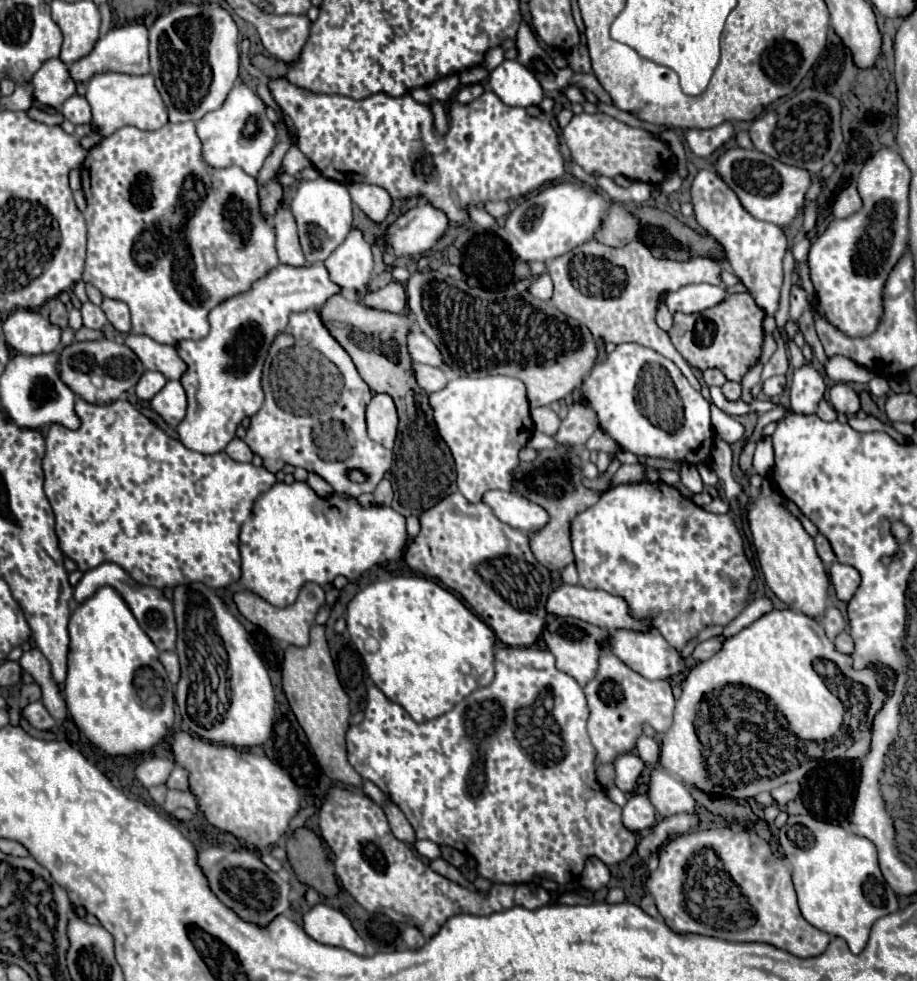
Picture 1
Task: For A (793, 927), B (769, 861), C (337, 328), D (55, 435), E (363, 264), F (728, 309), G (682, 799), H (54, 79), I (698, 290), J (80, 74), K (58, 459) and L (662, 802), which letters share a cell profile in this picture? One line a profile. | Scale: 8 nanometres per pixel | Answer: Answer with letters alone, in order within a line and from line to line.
A B
C
D K
E
F
G L
H
I
J

